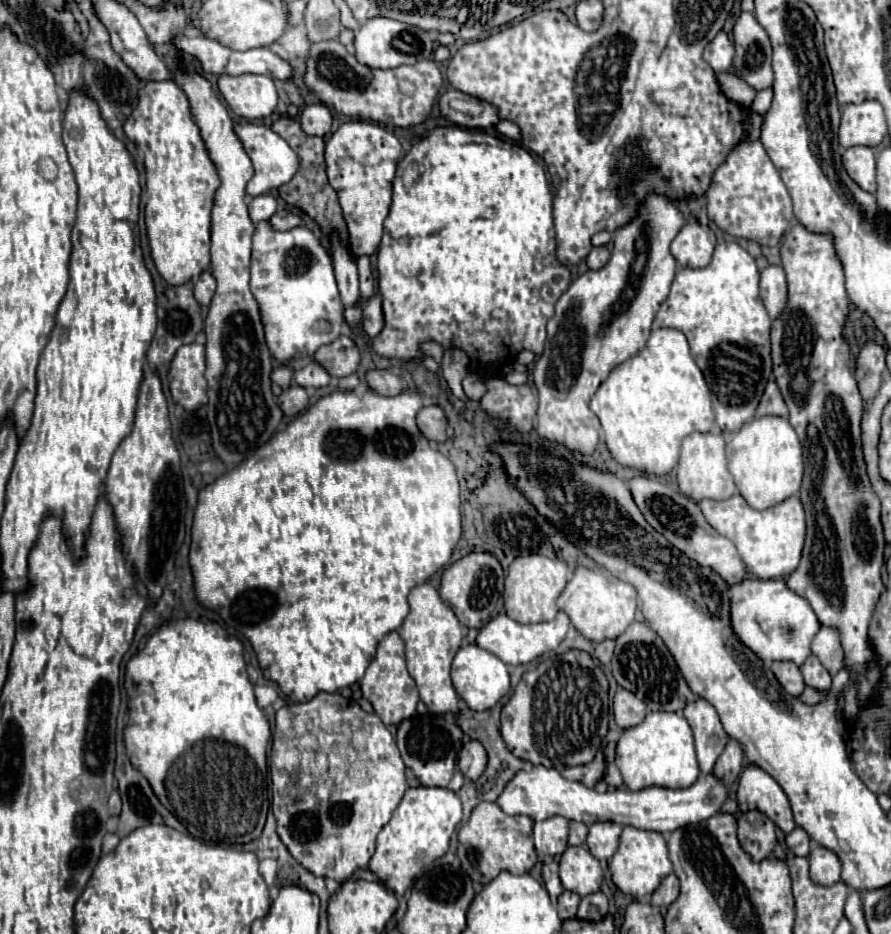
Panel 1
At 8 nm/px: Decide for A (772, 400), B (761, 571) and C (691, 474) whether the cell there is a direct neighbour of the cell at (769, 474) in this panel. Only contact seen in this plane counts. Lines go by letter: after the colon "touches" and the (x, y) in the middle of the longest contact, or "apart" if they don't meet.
A: touches (772, 414)
B: touches (767, 507)
C: touches (728, 468)

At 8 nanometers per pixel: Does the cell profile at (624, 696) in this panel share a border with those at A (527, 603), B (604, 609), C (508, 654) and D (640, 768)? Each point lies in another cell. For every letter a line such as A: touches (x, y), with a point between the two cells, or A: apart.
A: apart
B: apart
C: apart
D: touches (636, 724)

